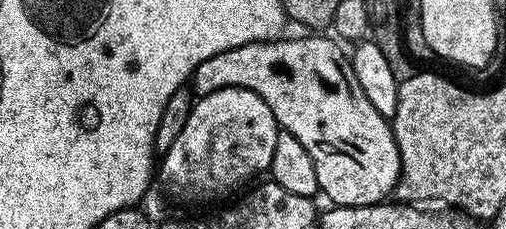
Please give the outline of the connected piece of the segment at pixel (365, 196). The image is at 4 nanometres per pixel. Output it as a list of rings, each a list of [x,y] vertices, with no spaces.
[[[283,36],[269,42],[241,44],[237,48],[229,48],[229,52],[217,52],[217,56],[209,56],[209,60],[197,64],[189,79],[190,89],[199,96],[223,90],[226,86],[240,86],[257,92],[257,96],[269,104],[280,127],[286,133],[297,136],[297,140],[301,140],[301,148],[309,152],[317,172],[317,184],[322,197],[328,198],[328,203],[337,206],[373,206],[390,199],[399,184],[401,172],[399,149],[390,121],[383,118],[366,98],[354,75],[348,51],[343,51],[344,47],[334,37],[307,37],[311,38],[287,39],[287,36]]]

